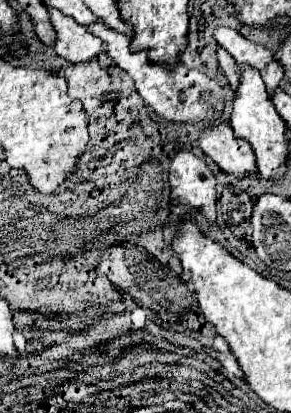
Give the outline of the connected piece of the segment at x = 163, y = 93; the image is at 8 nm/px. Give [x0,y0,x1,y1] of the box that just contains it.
[86,22,224,122]

